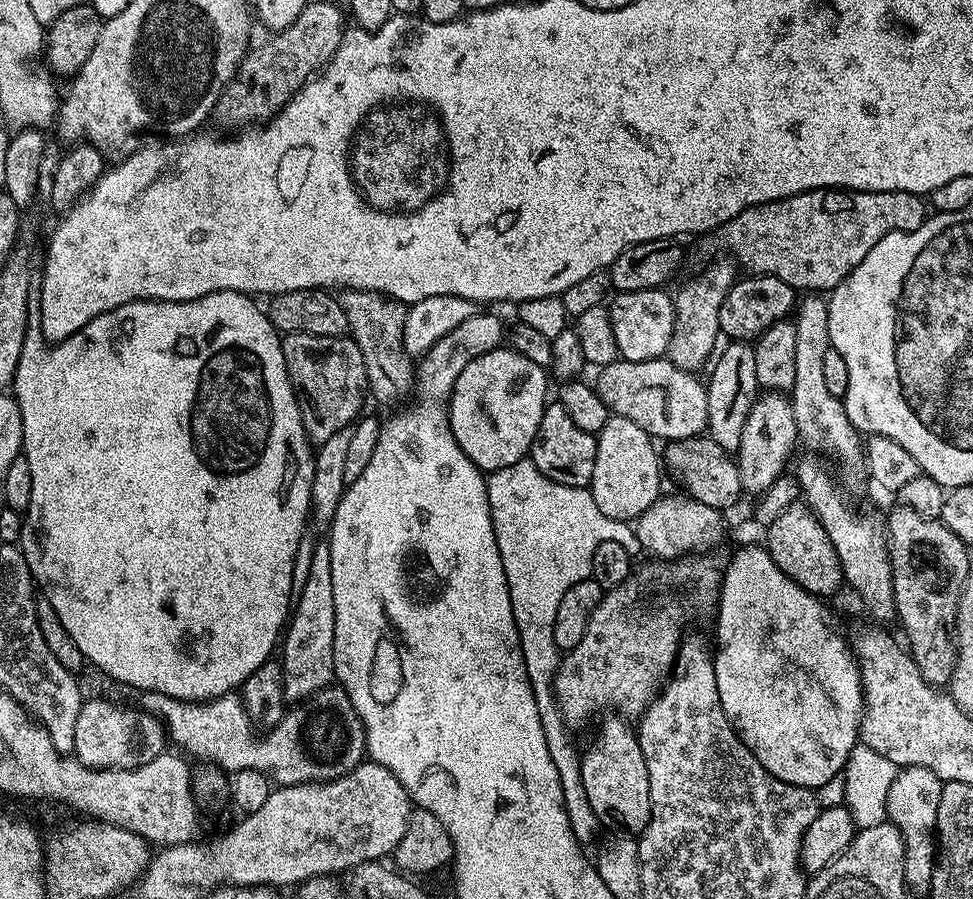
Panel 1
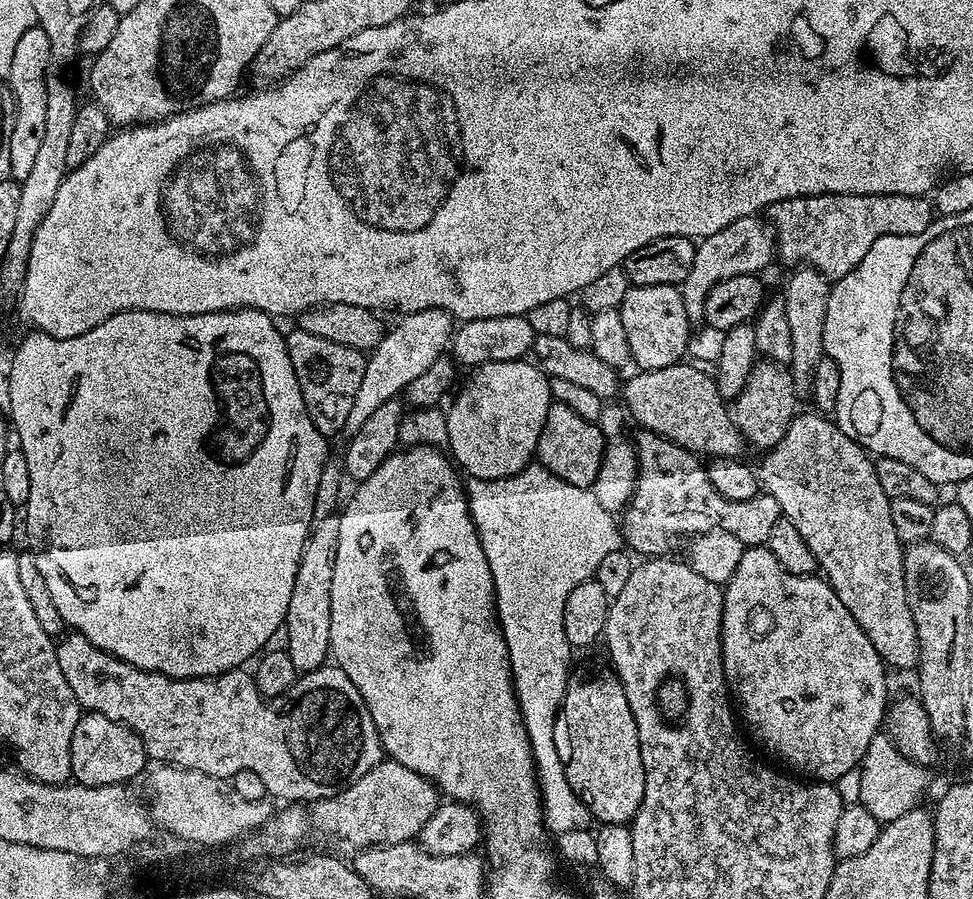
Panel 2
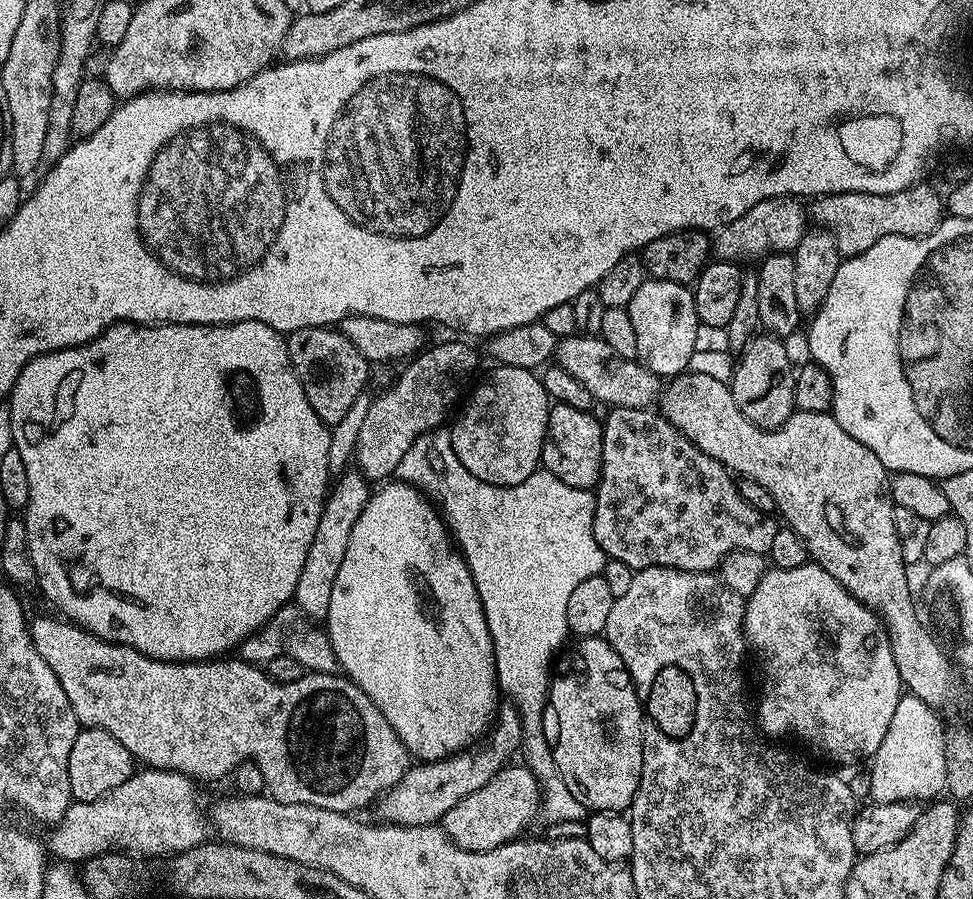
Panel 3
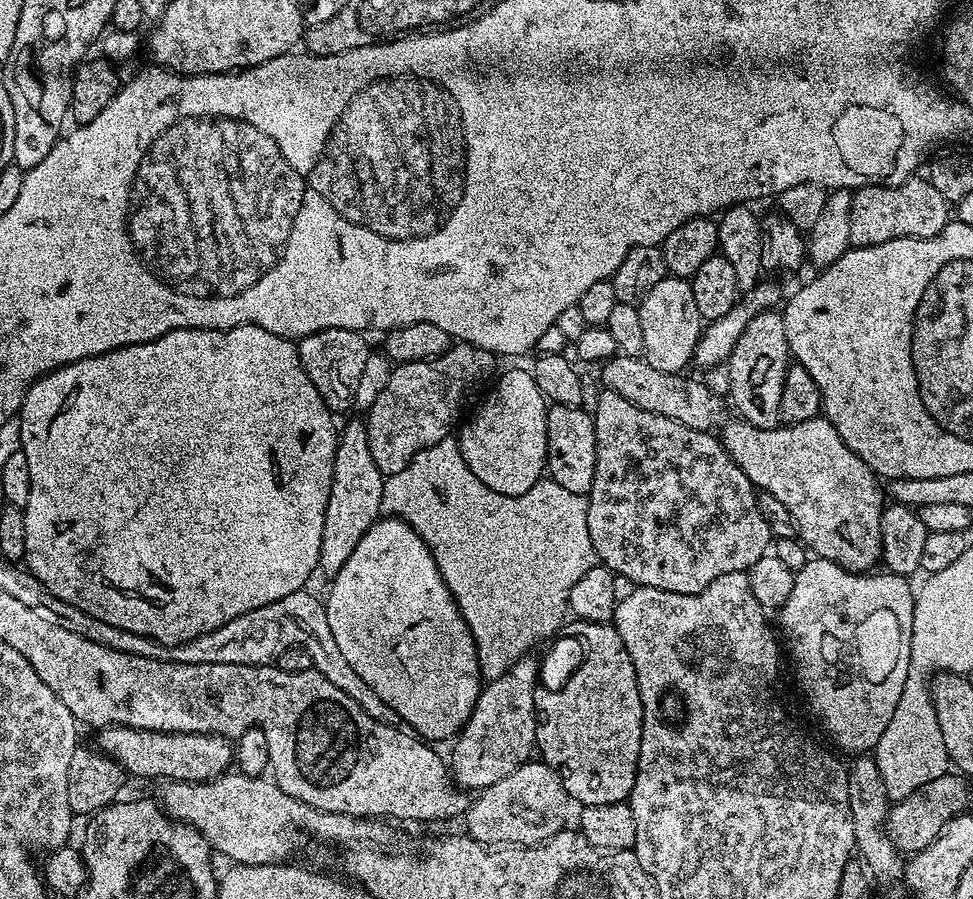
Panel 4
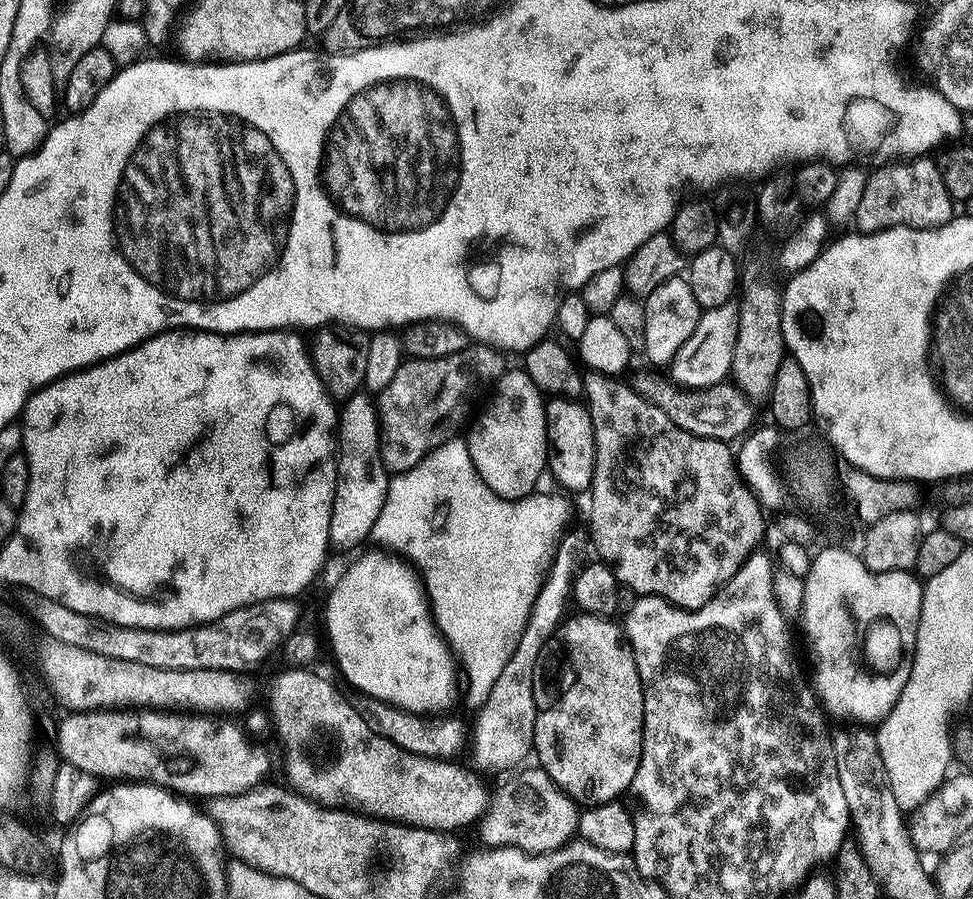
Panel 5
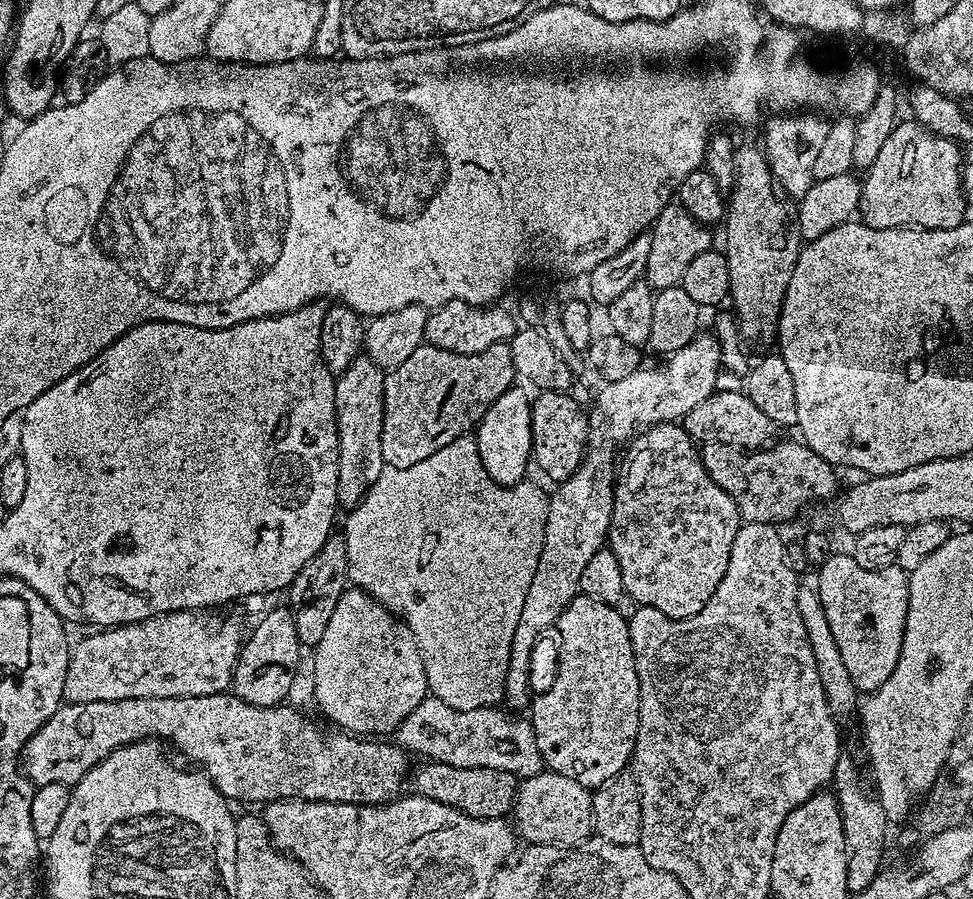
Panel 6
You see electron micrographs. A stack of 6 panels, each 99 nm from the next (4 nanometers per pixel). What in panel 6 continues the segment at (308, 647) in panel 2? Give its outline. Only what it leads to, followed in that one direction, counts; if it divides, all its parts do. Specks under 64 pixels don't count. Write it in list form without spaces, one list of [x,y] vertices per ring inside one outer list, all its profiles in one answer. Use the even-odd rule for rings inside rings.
[[[365,354],[350,362],[345,372],[335,377],[334,406],[338,426],[337,505],[355,506],[378,482],[385,462],[382,458],[382,418],[384,417],[384,377],[386,372]]]

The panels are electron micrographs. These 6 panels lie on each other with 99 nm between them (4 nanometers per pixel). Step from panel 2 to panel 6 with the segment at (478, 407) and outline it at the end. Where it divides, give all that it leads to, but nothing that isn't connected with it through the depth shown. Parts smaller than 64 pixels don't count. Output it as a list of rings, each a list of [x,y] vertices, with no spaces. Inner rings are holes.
[[[513,386],[505,390],[502,398],[498,398],[486,410],[486,414],[481,418],[479,424],[474,429],[474,439],[478,446],[478,454],[482,458],[482,466],[486,470],[486,474],[490,474],[490,478],[496,484],[511,486],[519,484],[525,479],[524,476],[528,472],[528,464],[533,463],[532,459],[532,401],[531,395],[527,396],[523,392],[525,389],[520,386]]]

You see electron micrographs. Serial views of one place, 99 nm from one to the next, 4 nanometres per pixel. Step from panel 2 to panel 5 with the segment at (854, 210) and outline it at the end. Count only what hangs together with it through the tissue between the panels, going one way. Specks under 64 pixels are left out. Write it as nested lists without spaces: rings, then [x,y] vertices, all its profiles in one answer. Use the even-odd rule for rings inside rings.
[[[923,155],[903,162],[888,162],[869,175],[854,217],[860,232],[881,232],[887,228],[940,228],[953,219],[954,201],[946,190],[941,165],[928,159],[932,158]]]

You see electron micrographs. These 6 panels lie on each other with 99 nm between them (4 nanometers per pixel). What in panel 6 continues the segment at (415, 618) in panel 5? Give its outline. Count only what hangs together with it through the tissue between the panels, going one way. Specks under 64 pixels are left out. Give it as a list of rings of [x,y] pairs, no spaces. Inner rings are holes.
[[[345,590],[334,606],[334,614],[326,625],[326,635],[314,649],[312,680],[316,683],[316,704],[348,734],[360,738],[384,738],[395,733],[396,727],[429,695],[428,679],[418,650],[416,636],[403,620],[392,615],[367,592]]]

